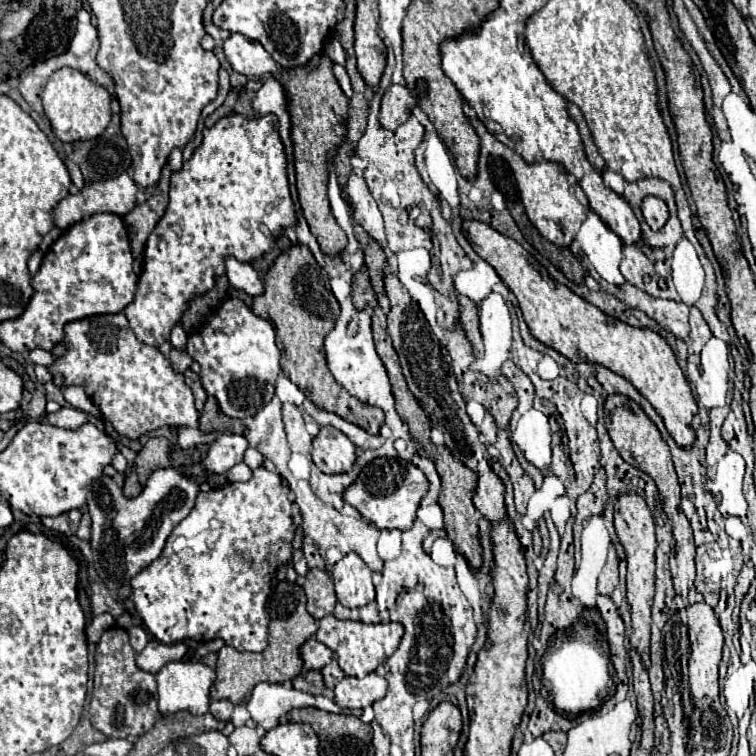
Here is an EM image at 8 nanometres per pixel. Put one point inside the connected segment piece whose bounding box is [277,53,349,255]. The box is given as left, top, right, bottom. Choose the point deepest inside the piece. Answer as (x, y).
(318, 108)

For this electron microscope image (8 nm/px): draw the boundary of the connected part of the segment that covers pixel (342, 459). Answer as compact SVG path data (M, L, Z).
M331 425L319 429L317 437L313 437L313 463L323 473L345 473L353 467L355 461L355 445L345 437L345 433L337 433Z

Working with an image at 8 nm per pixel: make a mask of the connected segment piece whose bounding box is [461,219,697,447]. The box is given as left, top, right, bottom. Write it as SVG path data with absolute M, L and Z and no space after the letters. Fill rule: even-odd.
M463 219L461 233L467 237L473 251L481 259L485 259L497 271L503 283L513 291L523 319L535 339L539 339L547 347L553 347L573 363L593 361L623 375L663 417L665 427L673 435L677 445L689 447L693 443L693 417L697 415L697 401L681 367L677 365L673 349L657 331L625 325L617 317L607 315L595 305L587 303L563 283L549 285L549 281L545 281L541 273L527 263L525 249L515 239L495 231L491 225L475 219Z

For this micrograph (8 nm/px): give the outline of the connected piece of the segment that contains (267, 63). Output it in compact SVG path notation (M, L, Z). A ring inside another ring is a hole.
M233 33L223 43L223 53L231 63L233 71L247 77L265 77L277 73L277 63L263 49L261 43L247 39L241 33Z

